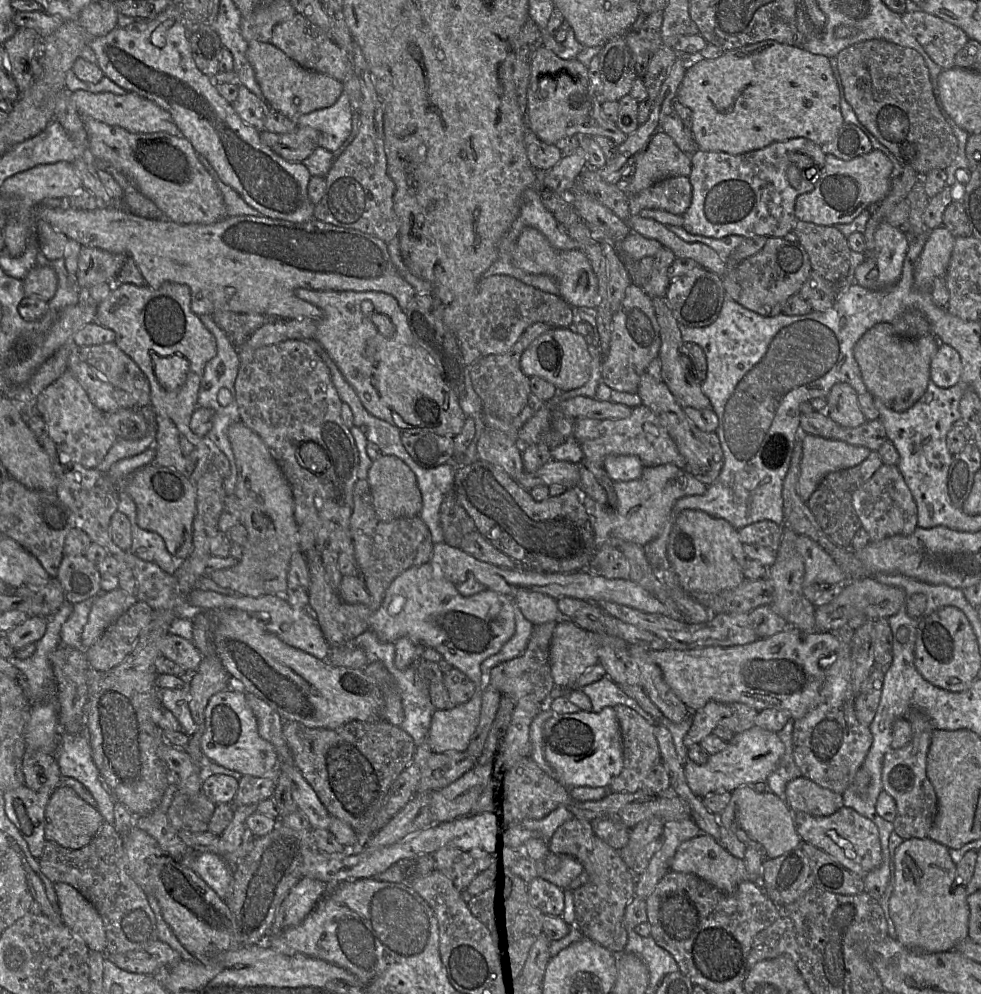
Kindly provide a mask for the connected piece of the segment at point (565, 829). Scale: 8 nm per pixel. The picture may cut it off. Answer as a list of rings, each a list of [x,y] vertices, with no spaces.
[[[575,816],[563,823],[548,843],[550,852],[566,855],[579,861],[589,881],[574,894],[575,926],[583,936],[590,938],[613,953],[625,950],[628,934],[625,927],[625,909],[635,897],[636,876],[624,863],[619,851],[615,850],[594,833],[592,823]]]

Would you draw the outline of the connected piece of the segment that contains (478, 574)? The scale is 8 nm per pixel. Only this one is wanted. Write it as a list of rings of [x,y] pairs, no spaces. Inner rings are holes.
[[[444,542],[435,544],[429,561],[440,575],[455,586],[467,580],[475,580],[485,585],[487,590],[513,598],[519,592],[537,592],[555,600],[573,598],[598,604],[603,601],[613,602],[623,606],[648,613],[670,616],[670,610],[647,590],[629,579],[606,579],[590,575],[586,571],[569,574],[544,574],[531,570],[504,569],[477,560],[459,548],[453,548]]]

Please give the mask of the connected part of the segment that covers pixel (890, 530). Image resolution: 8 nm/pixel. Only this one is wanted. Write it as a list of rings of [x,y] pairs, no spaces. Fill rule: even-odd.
[[[883,464],[853,493],[852,505],[870,542],[895,535],[910,535],[918,527],[916,502],[897,466]]]

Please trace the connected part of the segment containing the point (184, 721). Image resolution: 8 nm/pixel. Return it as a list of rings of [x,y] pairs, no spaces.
[[[189,683],[181,690],[162,689],[159,690],[159,702],[173,713],[181,725],[182,731],[191,737],[196,732],[196,724],[190,712]]]

